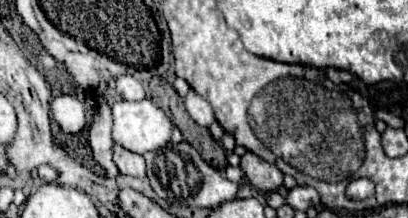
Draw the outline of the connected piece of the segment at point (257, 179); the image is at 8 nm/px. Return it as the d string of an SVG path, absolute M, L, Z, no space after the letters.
M246 152L242 156L240 168L244 170L250 184L262 192L272 192L272 190L278 190L282 186L284 174L274 164L264 162L260 156L256 156L252 152Z

